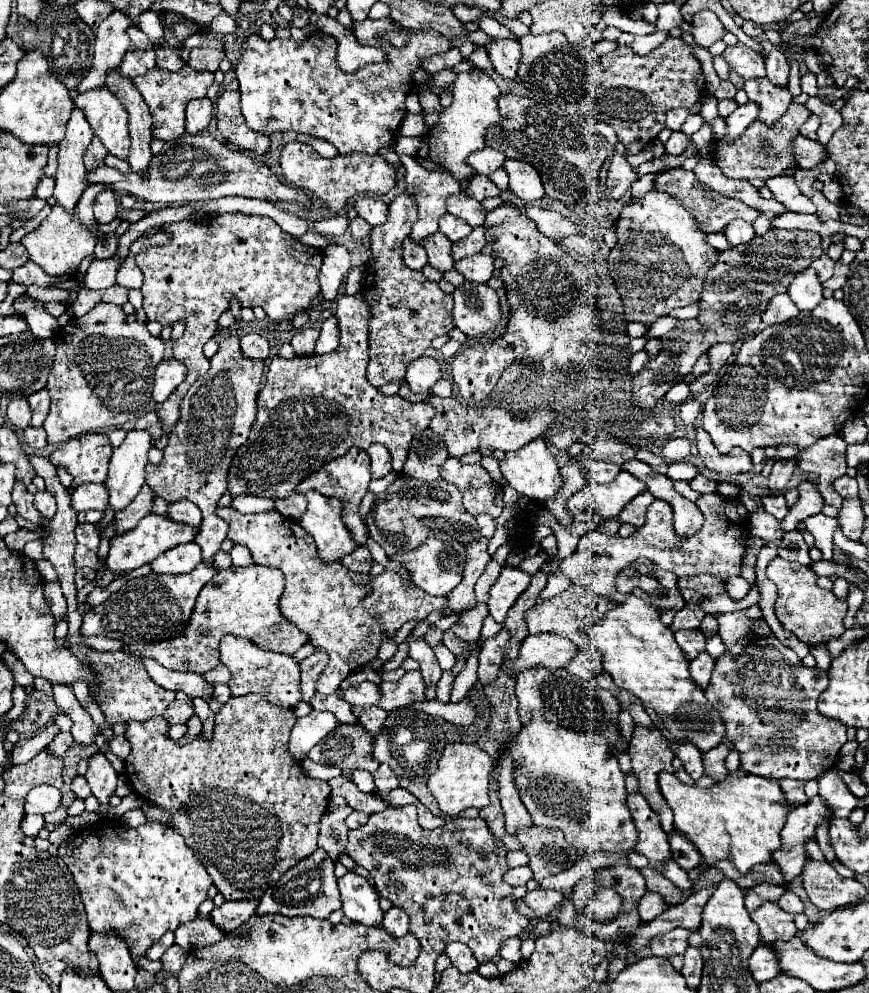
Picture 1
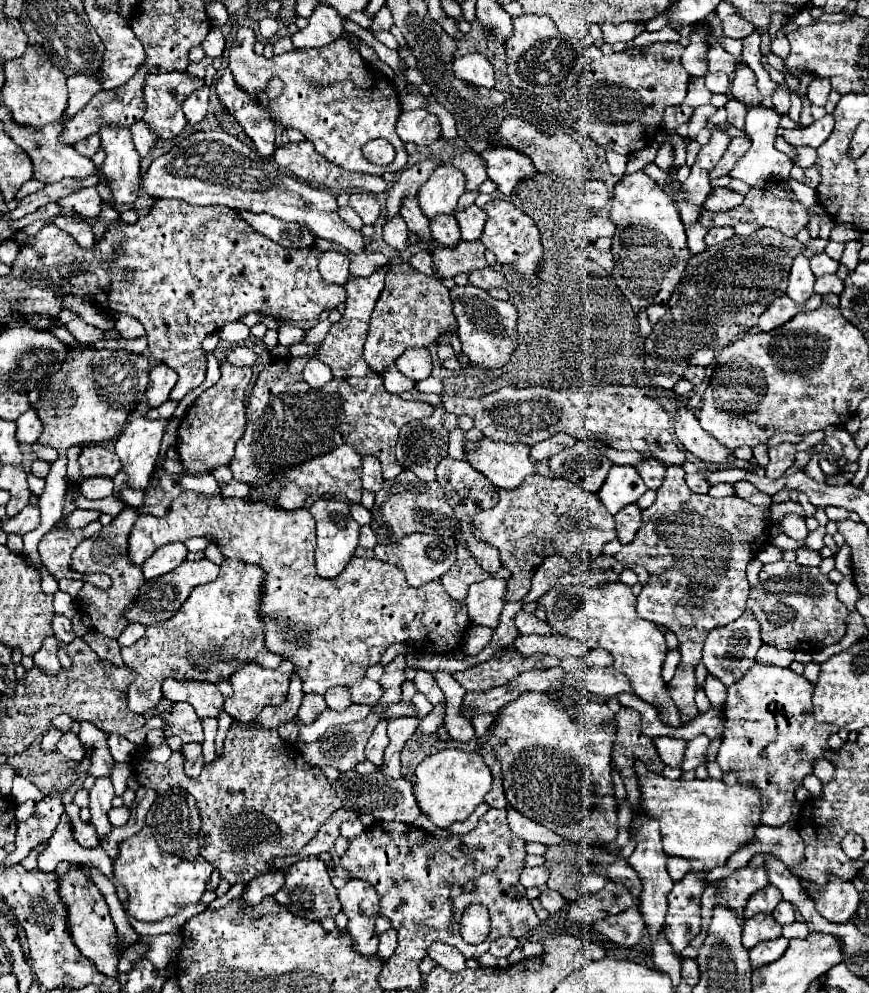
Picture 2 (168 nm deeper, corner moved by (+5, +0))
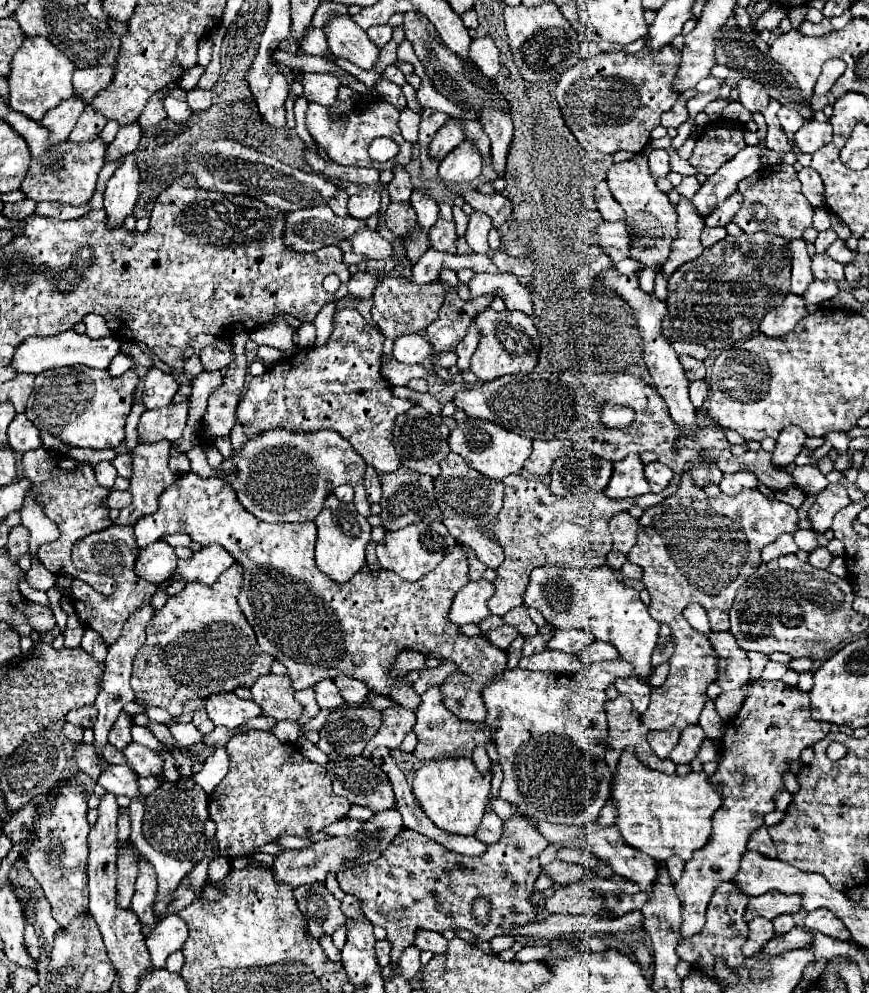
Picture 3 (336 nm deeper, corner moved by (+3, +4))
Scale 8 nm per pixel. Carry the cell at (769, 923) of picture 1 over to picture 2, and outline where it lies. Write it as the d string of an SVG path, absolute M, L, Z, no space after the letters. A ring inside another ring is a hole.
M757 913L743 923L743 943L747 949L751 949L761 941L781 937L781 929L783 927L773 919L771 913Z

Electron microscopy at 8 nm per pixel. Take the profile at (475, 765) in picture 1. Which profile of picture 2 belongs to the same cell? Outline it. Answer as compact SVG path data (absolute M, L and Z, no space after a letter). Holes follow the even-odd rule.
M443 749L435 755L425 757L417 769L417 783L415 783L415 797L425 815L437 827L449 827L455 821L465 821L477 805L483 803L483 797L491 789L491 771L477 755L477 751L461 751L461 749Z

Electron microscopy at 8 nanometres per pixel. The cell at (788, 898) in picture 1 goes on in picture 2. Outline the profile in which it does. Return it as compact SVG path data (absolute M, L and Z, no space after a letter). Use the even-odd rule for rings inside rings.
M781 901L781 903L775 907L773 917L775 917L781 925L785 925L785 923L793 923L793 921L797 919L797 913L795 913L795 909L793 909L793 905L791 905L789 901Z

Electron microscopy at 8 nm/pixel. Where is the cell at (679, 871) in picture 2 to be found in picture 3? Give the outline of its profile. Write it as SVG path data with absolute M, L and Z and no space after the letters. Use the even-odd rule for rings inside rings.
M673 855L673 857L669 857L667 861L665 861L665 867L667 867L667 871L669 871L669 875L671 875L671 881L675 883L679 877L681 877L681 873L683 873L683 867L685 867L685 861L683 859L679 859L677 855Z

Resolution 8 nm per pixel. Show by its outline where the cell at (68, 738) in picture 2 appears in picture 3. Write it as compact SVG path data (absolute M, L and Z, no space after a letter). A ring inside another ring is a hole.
M79 743L77 747L75 747L75 761L77 761L77 765L79 765L79 769L87 775L87 777L91 777L95 783L97 783L97 779L99 779L99 775L107 769L107 761L105 759L101 759L97 753L95 753L95 747L93 745L85 745L85 743Z

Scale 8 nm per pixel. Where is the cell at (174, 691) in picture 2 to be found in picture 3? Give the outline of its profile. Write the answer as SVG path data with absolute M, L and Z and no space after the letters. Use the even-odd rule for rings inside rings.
M223 693L223 695L211 695L205 699L205 709L209 719L227 729L241 727L247 719L263 715L263 709L255 705L253 701L243 701L235 693Z

